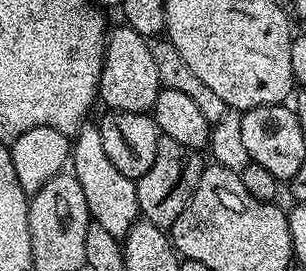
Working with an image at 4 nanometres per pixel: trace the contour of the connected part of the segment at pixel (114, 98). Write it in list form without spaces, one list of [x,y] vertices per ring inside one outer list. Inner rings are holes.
[[[119,25],[111,30],[106,37],[106,52],[102,62],[102,72],[98,82],[98,99],[106,102],[105,105],[112,111],[123,111],[124,113],[150,113],[156,105],[156,97],[163,88],[160,81],[160,73],[156,73],[156,60],[152,57],[152,46],[147,36],[136,33],[136,29]]]

